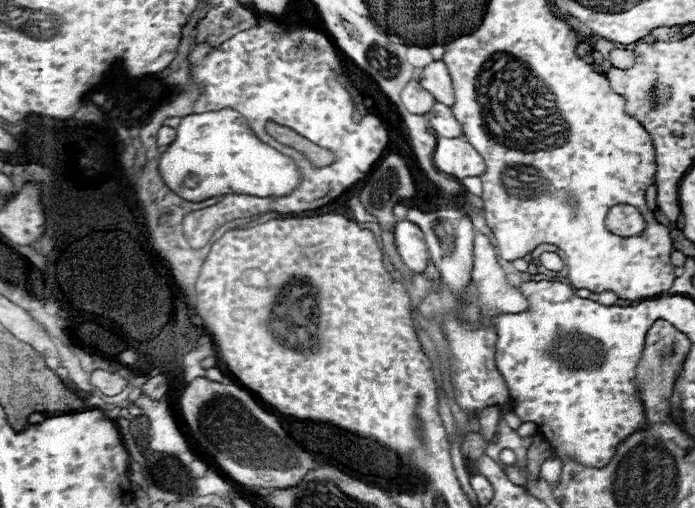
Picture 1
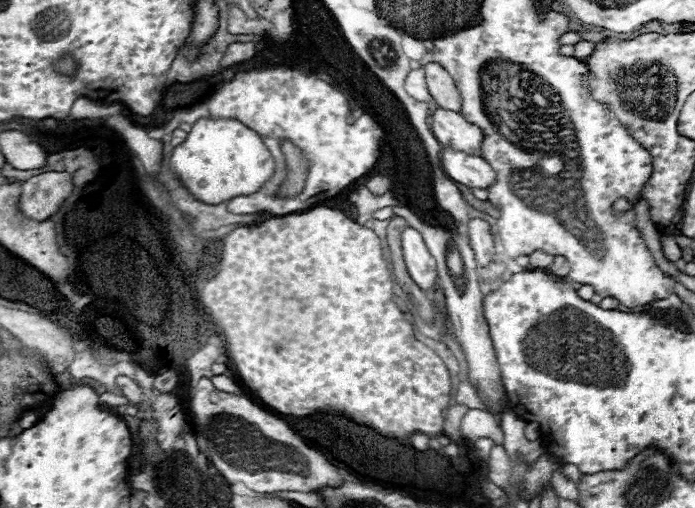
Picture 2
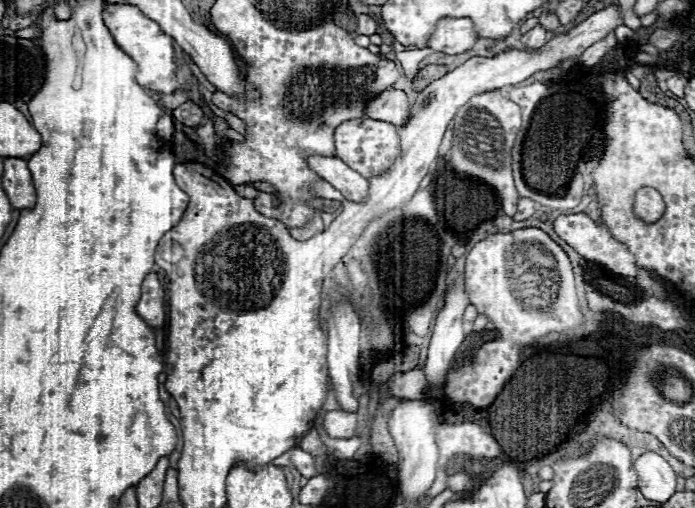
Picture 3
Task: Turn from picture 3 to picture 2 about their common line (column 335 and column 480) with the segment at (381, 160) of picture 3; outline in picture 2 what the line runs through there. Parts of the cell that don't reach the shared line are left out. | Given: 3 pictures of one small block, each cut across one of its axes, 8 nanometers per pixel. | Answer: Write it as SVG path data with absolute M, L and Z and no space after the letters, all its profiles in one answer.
M436 108L432 112L430 128L442 146L450 146L468 154L480 154L482 132L478 126L470 124L460 112Z

